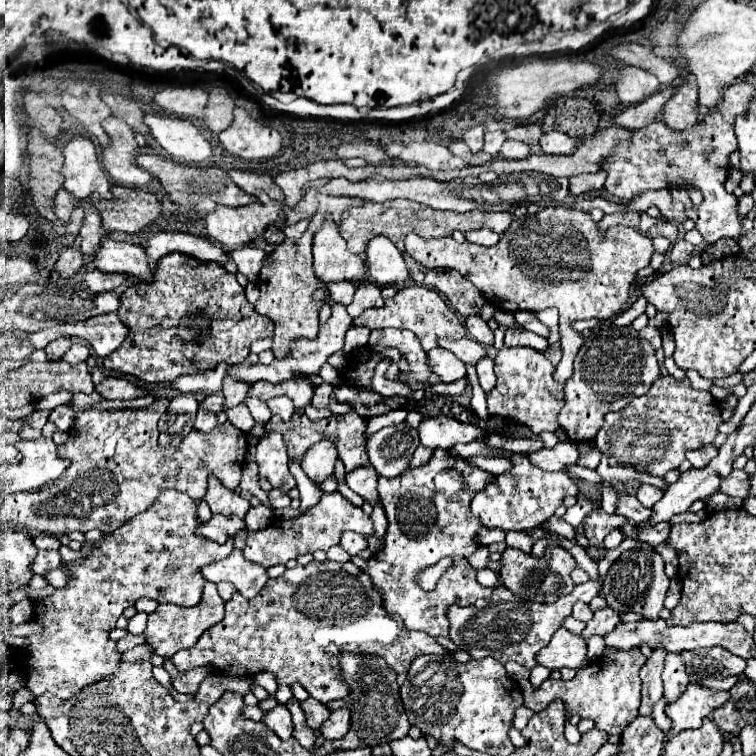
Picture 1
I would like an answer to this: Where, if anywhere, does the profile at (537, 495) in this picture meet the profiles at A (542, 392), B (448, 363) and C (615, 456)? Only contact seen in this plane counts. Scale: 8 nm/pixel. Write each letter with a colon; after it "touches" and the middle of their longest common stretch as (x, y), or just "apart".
A: apart
B: apart
C: apart

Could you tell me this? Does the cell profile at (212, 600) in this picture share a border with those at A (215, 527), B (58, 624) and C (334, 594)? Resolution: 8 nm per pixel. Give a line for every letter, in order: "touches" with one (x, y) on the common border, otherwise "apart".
A: apart
B: touches (186, 606)
C: touches (203, 632)

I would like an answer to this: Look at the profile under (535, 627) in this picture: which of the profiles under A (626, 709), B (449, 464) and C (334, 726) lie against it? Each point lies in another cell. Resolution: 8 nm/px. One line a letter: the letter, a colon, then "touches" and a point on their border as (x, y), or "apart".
A: touches (519, 664)
B: touches (463, 606)
C: apart

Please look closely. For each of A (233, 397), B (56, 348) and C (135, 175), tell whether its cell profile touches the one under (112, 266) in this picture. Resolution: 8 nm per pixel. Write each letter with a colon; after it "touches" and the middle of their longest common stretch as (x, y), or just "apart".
A: apart
B: apart
C: apart

